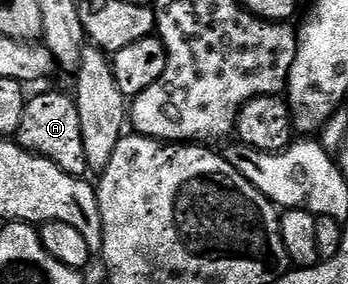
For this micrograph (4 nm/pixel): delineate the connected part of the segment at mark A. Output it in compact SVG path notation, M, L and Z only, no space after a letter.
M45 92L26 105L23 122L16 134L22 148L35 156L55 162L67 174L84 177L88 169L84 157L83 131L80 130L77 101L72 95L64 96L61 92Z

